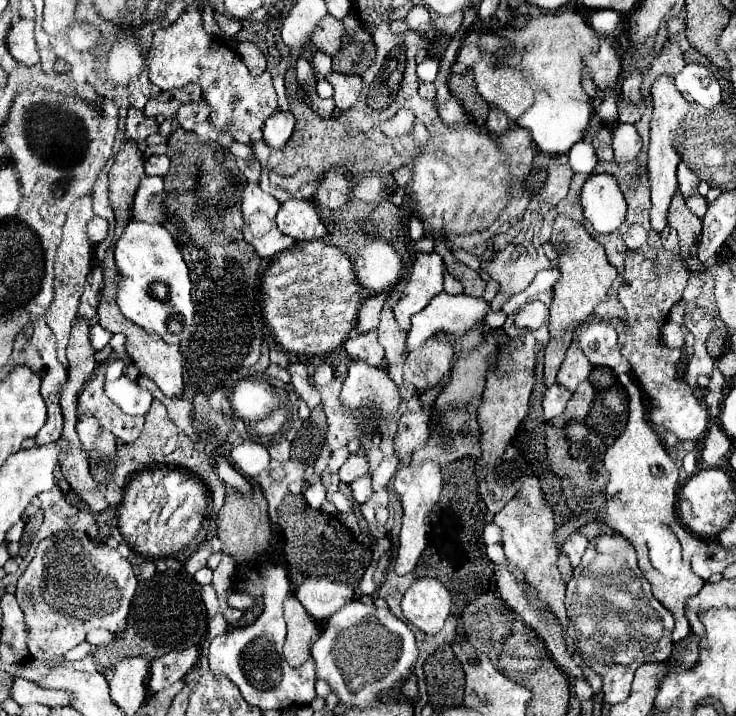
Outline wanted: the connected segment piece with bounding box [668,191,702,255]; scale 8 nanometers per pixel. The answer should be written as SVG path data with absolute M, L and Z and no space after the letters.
M676 191L668 209L668 225L678 231L680 247L686 255L692 255L692 249L698 247L702 239L702 219L696 217L684 203L684 197Z

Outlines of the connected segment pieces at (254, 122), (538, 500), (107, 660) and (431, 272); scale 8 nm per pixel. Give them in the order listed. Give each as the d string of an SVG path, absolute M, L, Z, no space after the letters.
M196 7L182 13L172 25L154 33L148 61L150 81L160 89L200 83L202 97L212 107L212 111L226 111L236 101L236 129L232 131L244 131L248 135L260 131L264 121L278 109L272 75L266 71L260 77L252 77L242 59L232 49L228 49L224 43L220 45L220 41L204 31L202 17Z
M528 477L524 481L520 491L506 503L506 507L494 515L494 523L502 529L502 545L504 545L508 563L516 565L524 571L528 583L532 587L536 587L538 595L550 605L552 613L560 619L562 627L566 627L566 623L568 623L566 609L564 609L566 583L562 581L558 567L556 567L558 547L554 541L554 529L556 529L554 513L546 505L540 483L536 477Z
M154 575L152 579L140 581L138 591L132 599L128 613L128 629L120 633L116 643L94 653L98 671L110 671L120 659L126 657L144 657L156 659L168 651L186 649L200 645L206 635L206 607L200 597L200 585L190 575Z
M436 251L432 253L418 253L410 281L406 283L402 297L398 305L394 307L396 321L402 329L410 327L410 317L418 311L422 311L432 297L436 297L442 291L444 281L444 261Z

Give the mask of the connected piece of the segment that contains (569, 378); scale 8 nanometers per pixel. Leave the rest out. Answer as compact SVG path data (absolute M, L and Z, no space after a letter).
M590 315L588 321L584 321L584 323L574 331L572 345L568 347L568 351L566 351L566 359L562 361L560 371L558 371L558 383L564 385L568 391L576 391L578 383L586 381L588 375L590 375L590 371L588 371L590 363L588 363L586 355L580 351L578 335L580 335L580 331L582 331L588 323L592 323L592 321L608 321L608 323L614 325L616 329L624 329L624 327L626 327L624 319L606 319L606 317L600 317L600 315Z

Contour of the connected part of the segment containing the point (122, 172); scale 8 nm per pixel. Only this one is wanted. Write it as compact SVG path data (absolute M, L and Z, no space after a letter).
M128 141L116 155L110 169L110 201L116 213L116 237L122 235L124 227L132 219L134 193L144 175L144 159L134 141Z

